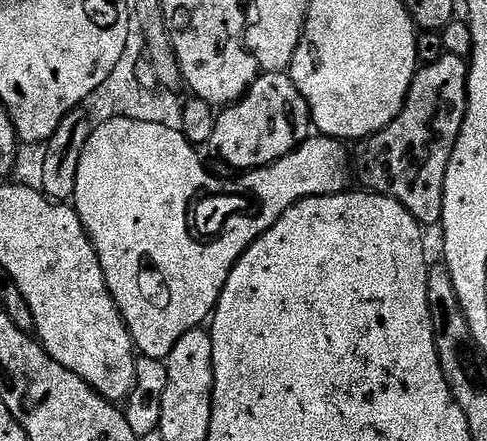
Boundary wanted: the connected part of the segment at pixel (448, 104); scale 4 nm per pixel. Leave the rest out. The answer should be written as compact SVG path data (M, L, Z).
M443 53L440 60L425 63L415 74L404 108L396 120L392 120L392 124L380 132L361 139L355 145L358 147L352 150L352 170L357 181L359 178L367 191L395 198L400 205L408 208L408 212L423 228L437 227L442 221L444 176L466 115L466 81L469 75L467 59L457 58L455 54Z

